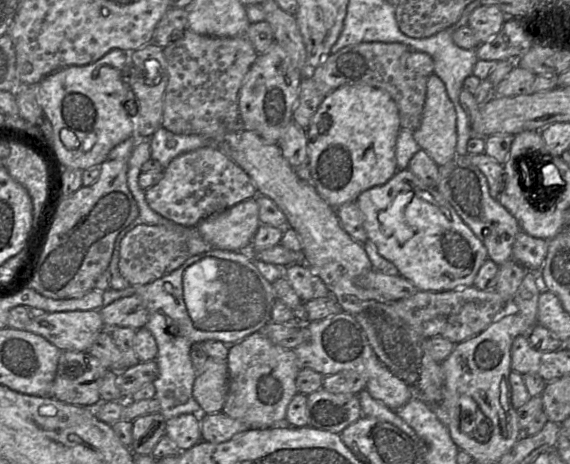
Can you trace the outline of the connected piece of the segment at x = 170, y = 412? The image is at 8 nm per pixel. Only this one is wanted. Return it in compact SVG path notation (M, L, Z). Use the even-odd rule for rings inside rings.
M213 248L211 251L189 257L184 264L170 274L145 285L129 285L122 290L107 289L103 292L103 306L132 295L139 295L149 312L144 326L154 336L158 353L155 358L159 374L153 381L155 398L160 404L160 414L166 420L182 414L200 414L201 407L193 397L193 384L196 372L190 357L190 348L194 343L207 340L220 341L231 346L249 335L261 331L271 322L275 295L272 283L260 273L249 251L227 251Z

